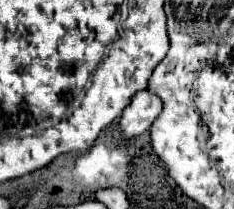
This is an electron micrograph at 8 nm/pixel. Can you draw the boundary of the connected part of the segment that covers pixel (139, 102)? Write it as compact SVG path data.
M145 89L135 93L131 99L131 105L123 111L123 115L119 119L119 131L121 131L123 141L129 141L129 139L141 135L143 131L147 131L151 127L151 123L157 119L161 107L163 107L163 103L159 103L157 95L151 95Z

